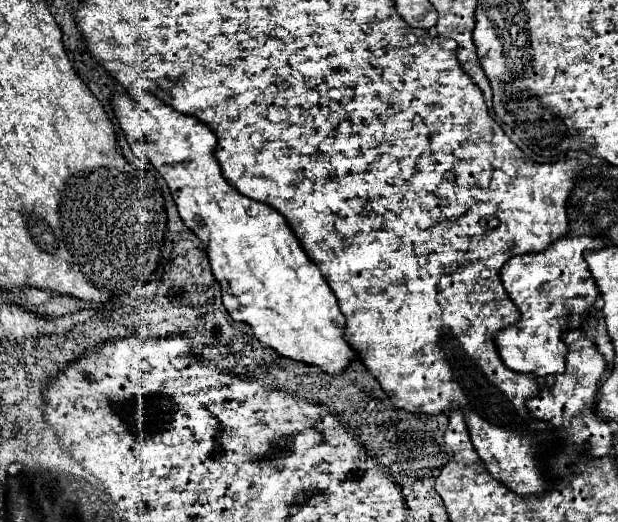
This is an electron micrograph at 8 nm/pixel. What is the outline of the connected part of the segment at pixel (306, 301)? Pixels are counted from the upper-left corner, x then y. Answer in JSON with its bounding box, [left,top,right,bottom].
[112,90,356,374]

